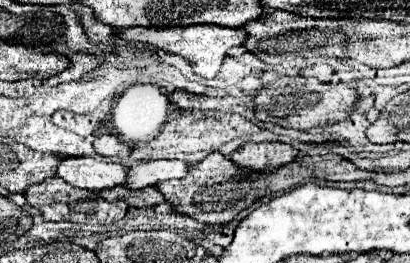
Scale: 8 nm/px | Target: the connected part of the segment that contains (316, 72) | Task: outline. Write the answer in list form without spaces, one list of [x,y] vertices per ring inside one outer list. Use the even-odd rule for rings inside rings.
[[[316,64],[316,66],[304,68],[302,74],[304,74],[304,76],[314,76],[314,78],[318,78],[318,80],[322,80],[322,82],[330,82],[334,70],[332,70],[328,64]]]

